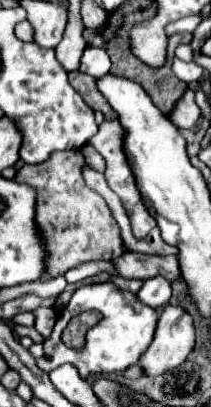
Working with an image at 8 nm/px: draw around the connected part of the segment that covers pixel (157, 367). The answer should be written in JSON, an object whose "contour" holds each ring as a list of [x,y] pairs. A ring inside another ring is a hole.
{"contour":[[[166,305],[158,319],[156,335],[140,357],[146,377],[158,377],[180,367],[194,349],[194,321],[180,305]]]}

